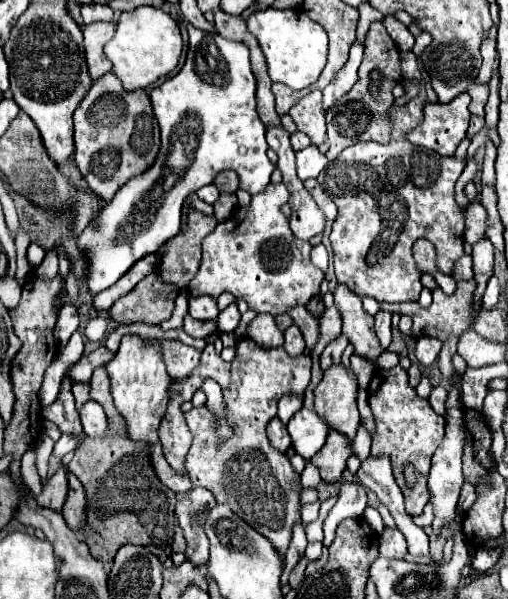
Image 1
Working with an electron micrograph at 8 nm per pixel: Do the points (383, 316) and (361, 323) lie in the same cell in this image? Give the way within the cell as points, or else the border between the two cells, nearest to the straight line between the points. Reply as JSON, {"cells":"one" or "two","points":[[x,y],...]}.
{"cells":"two","points":[[374,316],[375,333],[378,337],[380,343],[380,350],[382,352]]}

